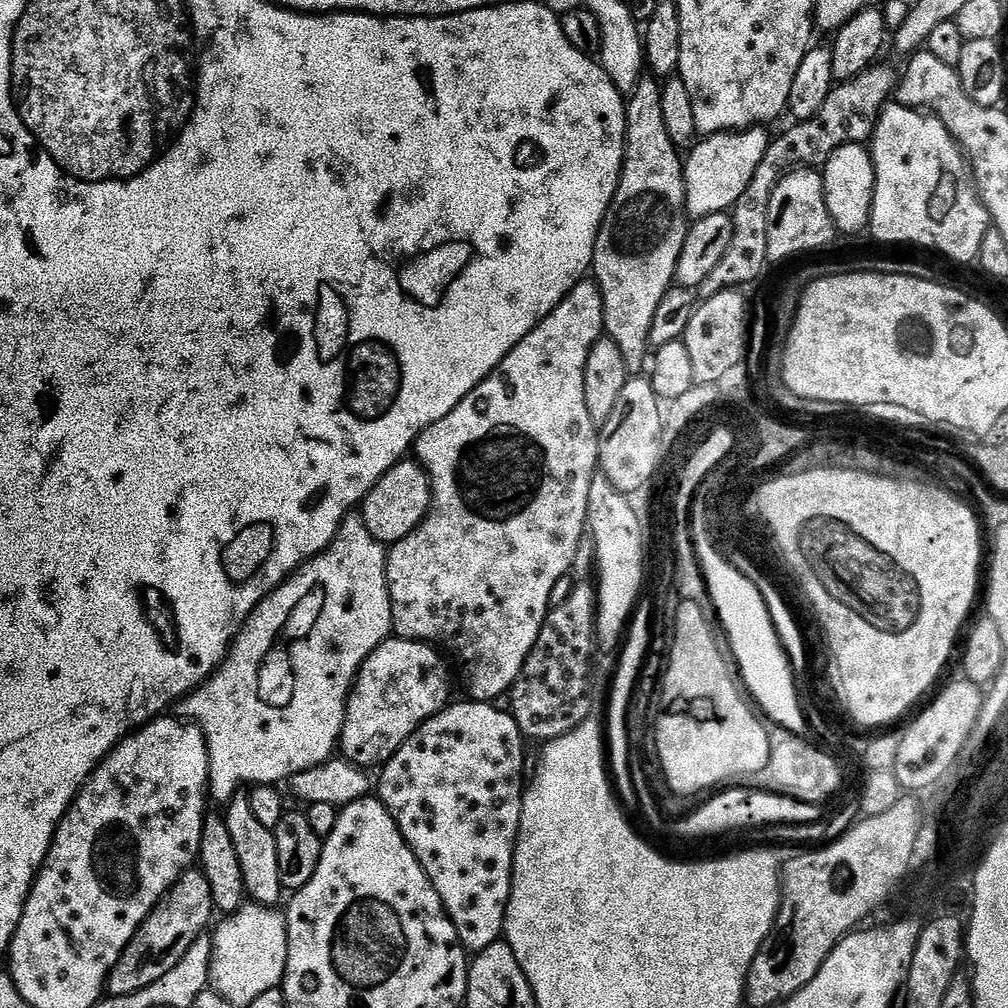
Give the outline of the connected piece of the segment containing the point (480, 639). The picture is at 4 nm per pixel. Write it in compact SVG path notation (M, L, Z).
M592 282L576 284L571 294L537 328L530 330L530 334L502 358L500 365L480 385L470 390L446 418L428 427L414 445L415 459L424 465L424 471L432 481L432 506L428 517L414 531L387 549L392 627L401 640L423 640L436 646L448 644L449 650L456 652L457 658L464 663L464 680L473 701L496 702L503 692L505 695L511 689L530 650L534 650L534 642L538 642L538 634L553 603L552 591L556 583L571 570L584 536L586 540L590 482L596 477L600 463L600 433L590 418L590 410L586 410L586 358L590 358L590 350L594 342L602 338L603 332L604 300L599 287Z

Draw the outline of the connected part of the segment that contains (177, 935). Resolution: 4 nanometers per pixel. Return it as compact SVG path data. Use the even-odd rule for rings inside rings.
M199 870L183 872L172 889L156 903L154 910L112 967L106 985L107 995L134 994L134 990L142 990L150 986L150 982L158 982L162 974L174 970L182 954L186 954L186 950L194 946L196 937L207 929L204 927L213 923L212 916L214 917L214 909L210 882L206 882L204 873Z

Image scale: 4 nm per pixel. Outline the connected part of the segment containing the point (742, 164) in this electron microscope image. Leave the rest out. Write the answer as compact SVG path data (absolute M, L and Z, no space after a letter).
M753 126L735 132L716 132L712 136L697 139L691 145L687 153L689 156L684 160L683 186L689 217L727 213L738 202L738 198L742 198L770 143L770 136L764 131L763 127Z

